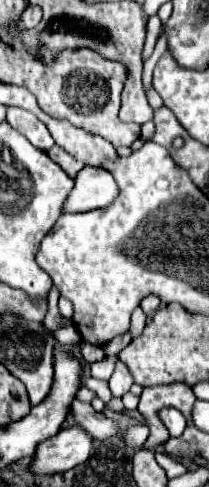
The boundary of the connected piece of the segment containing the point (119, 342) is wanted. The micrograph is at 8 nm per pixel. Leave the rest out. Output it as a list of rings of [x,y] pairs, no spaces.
[[[127,330],[125,334],[121,334],[121,336],[113,338],[111,342],[107,342],[107,344],[103,346],[103,350],[105,350],[105,354],[119,354],[131,340],[133,340],[133,338],[131,338],[131,332]]]

